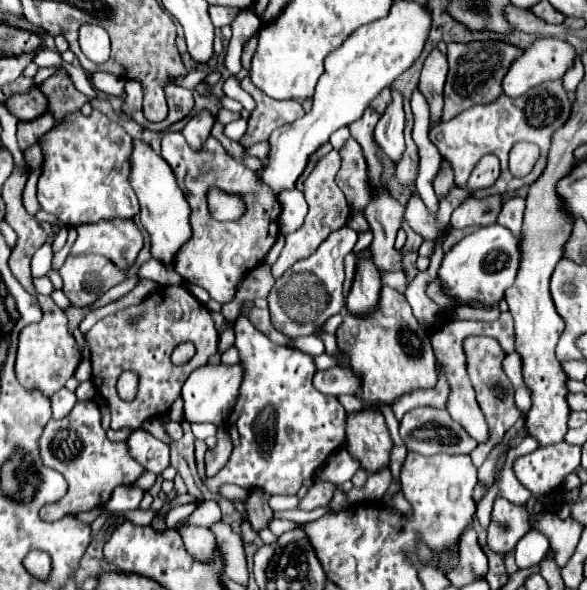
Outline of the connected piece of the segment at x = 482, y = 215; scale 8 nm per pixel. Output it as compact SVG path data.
M491 195L485 199L467 199L451 215L451 227L463 229L469 225L493 225L501 211L501 195Z

